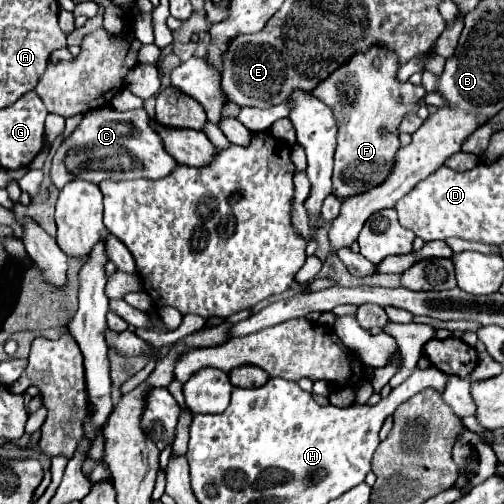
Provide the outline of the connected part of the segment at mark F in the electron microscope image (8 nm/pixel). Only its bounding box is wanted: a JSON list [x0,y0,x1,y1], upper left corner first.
[312,46,426,198]

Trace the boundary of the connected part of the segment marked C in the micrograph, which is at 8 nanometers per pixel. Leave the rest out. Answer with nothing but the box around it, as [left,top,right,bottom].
[50,108,178,190]

